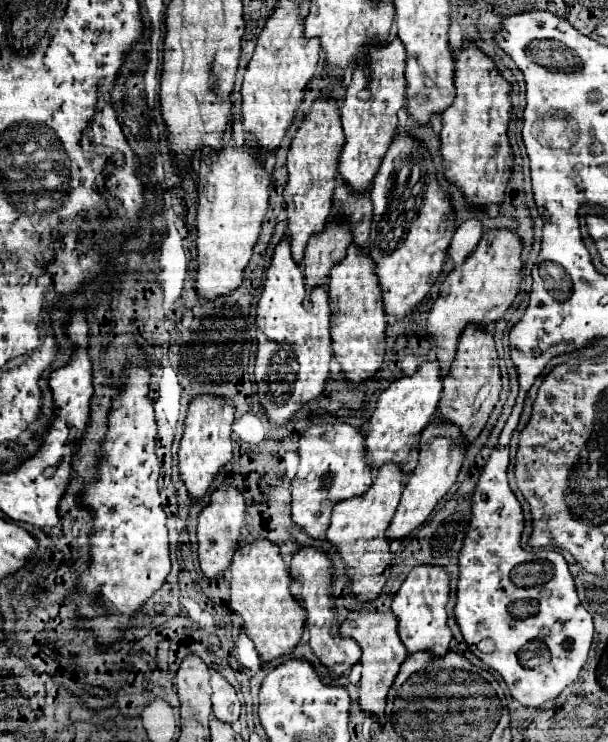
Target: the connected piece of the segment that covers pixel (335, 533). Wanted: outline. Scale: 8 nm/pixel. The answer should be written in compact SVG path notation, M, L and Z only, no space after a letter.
M388 462L380 466L376 480L372 482L366 494L348 498L334 506L326 538L342 554L342 560L346 562L348 574L354 582L352 594L356 594L362 600L374 600L382 592L388 580L394 554L390 552L390 540L386 538L386 530L400 502L400 494L404 490L404 478L406 478L404 472L394 462Z

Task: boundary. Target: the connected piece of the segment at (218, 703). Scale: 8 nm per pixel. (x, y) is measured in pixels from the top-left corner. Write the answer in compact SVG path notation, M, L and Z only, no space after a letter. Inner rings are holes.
M218 670L212 672L210 686L212 686L212 712L214 712L214 716L224 722L230 722L230 724L236 722L240 716L240 702L238 702L234 686Z

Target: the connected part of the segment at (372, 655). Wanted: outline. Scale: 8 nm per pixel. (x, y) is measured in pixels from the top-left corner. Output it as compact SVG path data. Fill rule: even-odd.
M350 610L348 618L340 626L344 638L354 638L362 648L362 678L360 678L360 708L380 716L386 706L386 694L400 670L400 664L408 656L406 646L400 642L396 630L396 618L392 610L388 612L370 612L370 610Z

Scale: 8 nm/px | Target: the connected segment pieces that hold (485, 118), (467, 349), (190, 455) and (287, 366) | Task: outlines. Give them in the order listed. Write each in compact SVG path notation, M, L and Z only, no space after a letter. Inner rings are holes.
M466 42L464 48L454 50L456 70L454 86L456 98L448 110L442 114L442 156L444 156L444 174L454 182L470 204L500 204L504 200L506 182L512 172L512 148L508 144L508 122L512 116L512 86L500 74L494 60L478 50L476 42ZM488 158L496 158L494 180L486 178ZM476 196L476 198L472 198Z
M468 326L464 334L460 334L456 358L444 378L444 390L438 404L436 416L454 422L460 426L462 434L468 442L472 442L480 430L484 428L490 412L494 410L500 390L502 390L502 378L500 378L500 358L494 346L494 336L488 332L488 328L480 326Z
M198 394L190 402L190 410L184 424L184 436L178 450L180 456L180 476L186 482L188 494L200 498L210 488L214 476L224 468L232 458L232 422L234 422L234 404L224 396Z
M282 238L266 270L266 284L256 308L258 352L256 352L256 382L260 404L272 420L292 418L300 406L324 392L324 382L330 376L330 302L328 288L310 288L310 304L306 306L304 266L292 258L290 240Z

